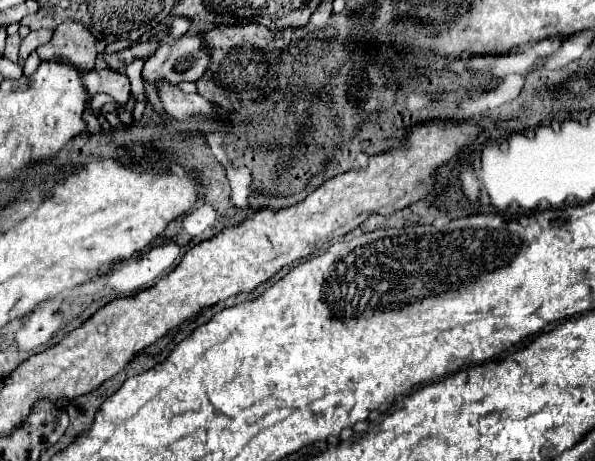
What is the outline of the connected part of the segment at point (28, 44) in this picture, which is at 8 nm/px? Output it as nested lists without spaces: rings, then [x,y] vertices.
[[[37,29],[37,31],[31,31],[31,33],[21,41],[19,57],[21,57],[21,59],[27,59],[39,45],[47,43],[51,37],[53,37],[53,31],[51,31],[51,29]]]

